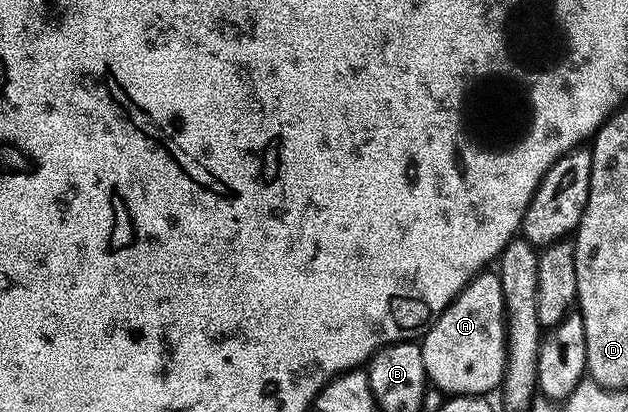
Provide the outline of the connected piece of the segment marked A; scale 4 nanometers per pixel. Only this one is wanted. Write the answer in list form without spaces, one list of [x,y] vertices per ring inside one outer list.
[[[482,271],[465,284],[457,297],[424,330],[419,344],[423,351],[425,376],[445,395],[489,395],[500,386],[505,377],[505,350],[507,334],[505,331],[505,300],[503,283],[495,271]]]

